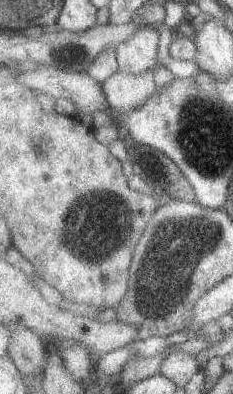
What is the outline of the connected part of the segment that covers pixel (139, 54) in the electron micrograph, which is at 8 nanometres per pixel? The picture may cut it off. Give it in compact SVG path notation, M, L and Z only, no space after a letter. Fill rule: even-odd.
M156 24L143 26L130 37L118 50L119 70L126 74L142 74L158 66L160 52L160 32Z

